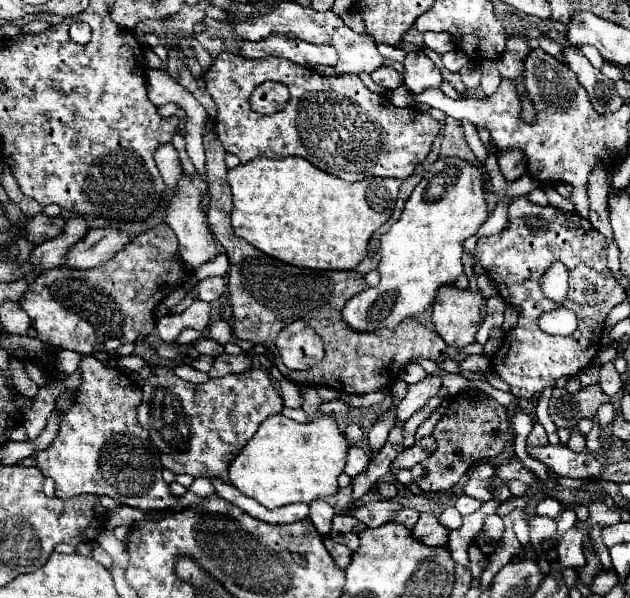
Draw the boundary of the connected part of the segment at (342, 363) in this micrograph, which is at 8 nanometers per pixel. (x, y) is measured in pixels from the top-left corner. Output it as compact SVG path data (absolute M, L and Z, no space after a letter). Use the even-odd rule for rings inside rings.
M208 124L204 128L204 150L206 150L206 170L208 170L208 186L212 190L210 198L210 212L208 222L210 230L216 236L216 240L226 248L230 258L230 270L228 270L228 292L232 300L234 310L234 334L240 340L250 340L254 344L264 344L272 350L276 356L276 366L282 372L282 376L290 378L296 384L308 384L308 386L328 386L344 394L370 394L384 388L390 388L404 372L404 368L410 362L416 362L416 358L428 358L432 362L442 362L448 358L446 354L446 342L442 338L416 322L414 318L408 318L398 326L398 330L378 330L376 334L358 334L352 332L340 316L340 310L348 298L362 292L366 286L364 276L354 270L308 270L290 266L286 262L276 260L274 270L274 258L266 256L258 248L246 244L242 238L238 238L230 224L230 188L226 182L226 162L224 154L226 150L220 146L218 136L214 134L212 126ZM294 320L308 322L322 338L324 342L324 358L320 364L316 364L310 370L288 370L276 350L276 338L282 328L292 324Z

